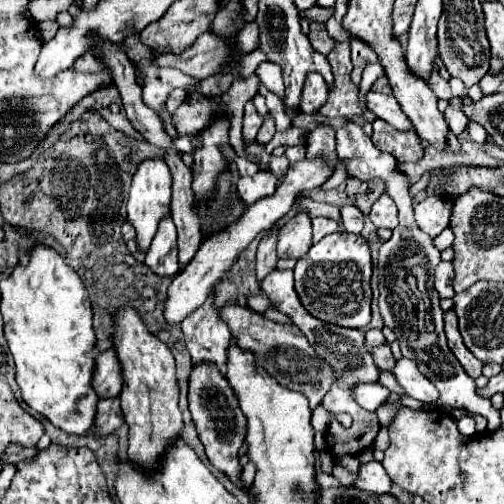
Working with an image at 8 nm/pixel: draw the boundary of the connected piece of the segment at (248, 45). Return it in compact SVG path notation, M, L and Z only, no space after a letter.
M248 22L240 30L240 34L236 36L236 42L238 42L238 50L242 54L248 54L248 52L256 50L258 48L258 26L256 26L256 22Z

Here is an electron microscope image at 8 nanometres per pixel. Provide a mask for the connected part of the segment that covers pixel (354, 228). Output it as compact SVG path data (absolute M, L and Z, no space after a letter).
M342 206L342 220L344 220L344 228L350 234L360 234L364 228L364 214L360 212L360 208L356 206Z

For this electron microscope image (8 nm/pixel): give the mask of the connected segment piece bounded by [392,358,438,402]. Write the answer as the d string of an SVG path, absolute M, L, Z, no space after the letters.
M400 358L400 360L396 360L392 374L396 376L398 384L406 390L408 396L412 396L420 402L436 402L438 390L432 386L432 382L424 374L420 374L420 370L416 368L416 362L412 362L408 358Z

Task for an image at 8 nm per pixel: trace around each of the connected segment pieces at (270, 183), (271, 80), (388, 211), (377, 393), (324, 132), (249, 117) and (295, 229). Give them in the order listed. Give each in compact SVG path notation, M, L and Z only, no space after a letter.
M258 172L254 176L248 178L240 178L236 188L238 188L238 196L242 202L246 204L254 204L256 200L270 196L276 190L276 176L272 172Z
M262 62L262 64L258 66L256 74L260 76L262 84L264 84L270 92L274 92L274 94L284 102L285 86L280 66L276 66L276 64L272 64L272 62Z
M382 194L370 212L370 220L376 228L390 228L394 230L398 226L398 210L396 204L392 202L392 198L388 198L386 194Z
M362 382L360 386L352 388L352 396L356 398L356 402L362 408L374 412L376 408L380 408L386 402L386 398L390 396L390 390L380 386L378 382Z
M320 124L306 136L306 158L324 158L326 162L336 162L336 130L332 126Z
M248 102L246 110L244 110L244 140L246 142L250 142L250 140L256 138L256 132L260 128L260 124L262 124L262 118L258 116L254 104Z
M306 212L296 214L280 228L278 256L302 258L312 246L312 218Z

